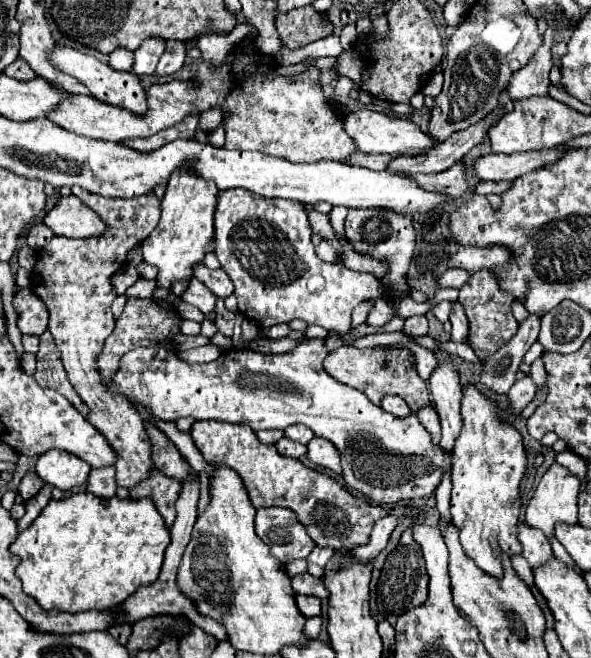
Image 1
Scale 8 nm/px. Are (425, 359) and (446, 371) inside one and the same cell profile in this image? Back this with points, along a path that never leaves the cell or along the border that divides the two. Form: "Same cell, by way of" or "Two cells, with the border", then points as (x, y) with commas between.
Two cells, with the border (427, 382), (427, 380), (430, 378), (431, 372), (438, 366), (439, 360), (441, 358)

